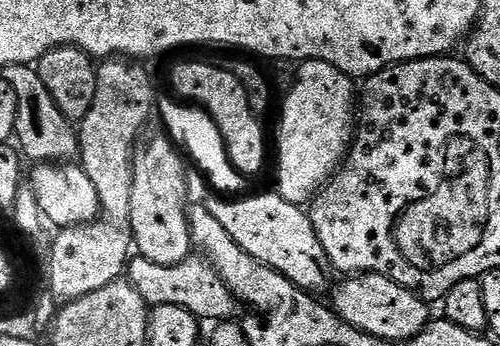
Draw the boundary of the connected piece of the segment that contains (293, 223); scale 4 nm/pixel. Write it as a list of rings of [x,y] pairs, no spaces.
[[[270,190],[263,196],[246,196],[241,198],[218,198],[222,200],[205,201],[208,211],[220,226],[239,246],[256,262],[284,274],[297,288],[305,292],[318,294],[321,288],[329,289],[332,269],[330,259],[324,254],[324,246],[320,246],[320,238],[312,230],[309,215],[299,205],[288,202]]]

